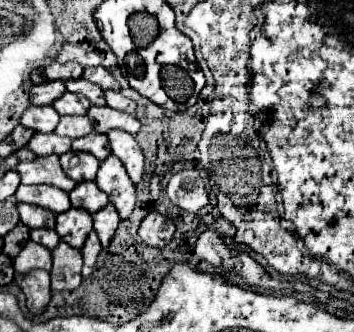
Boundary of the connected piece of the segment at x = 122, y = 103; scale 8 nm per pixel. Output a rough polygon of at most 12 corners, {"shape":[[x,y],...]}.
{"shape":[[106,90],[104,98],[110,108],[136,112],[136,102],[122,92]]}

